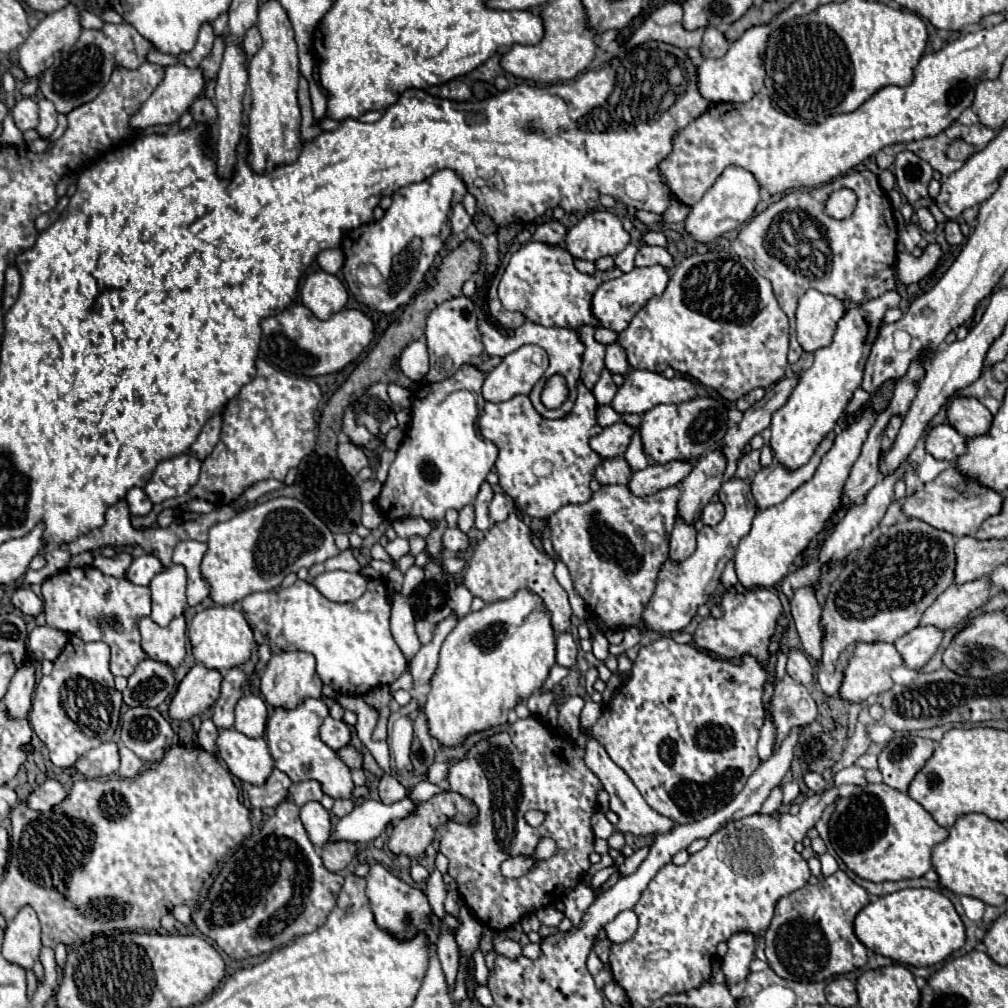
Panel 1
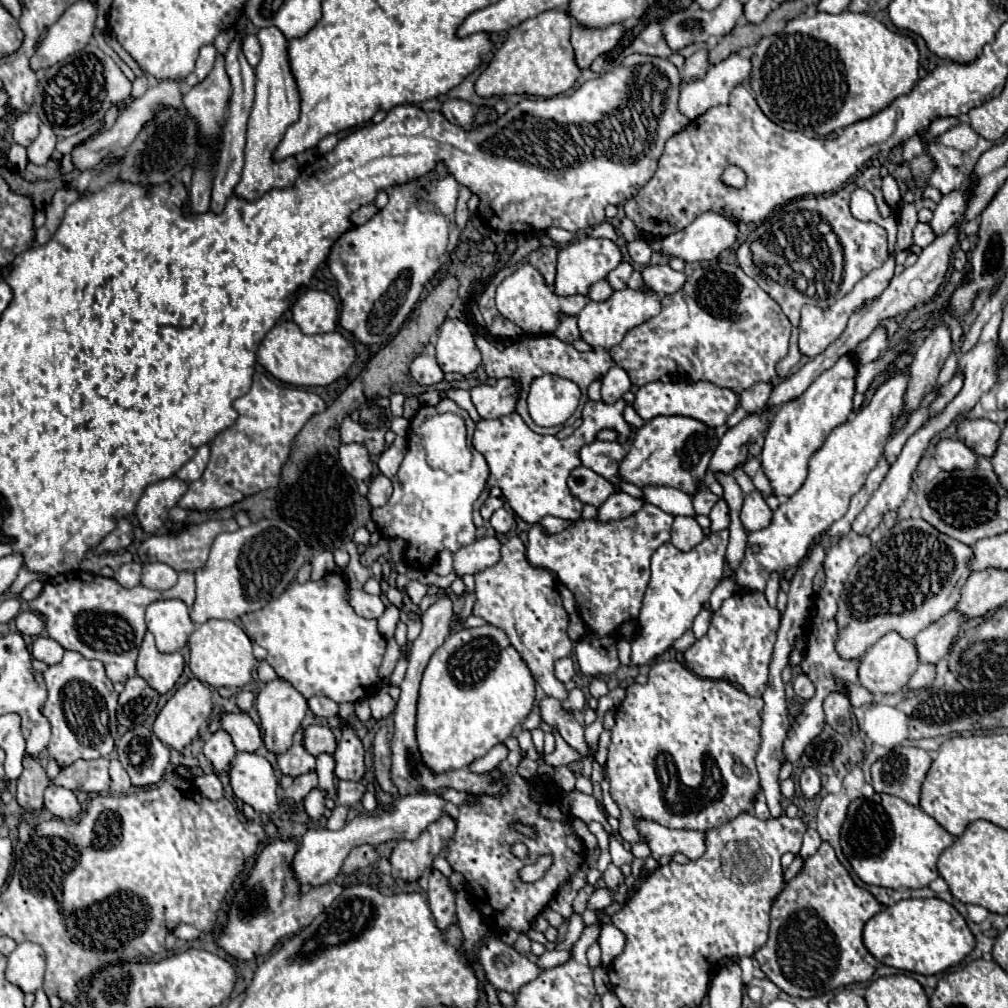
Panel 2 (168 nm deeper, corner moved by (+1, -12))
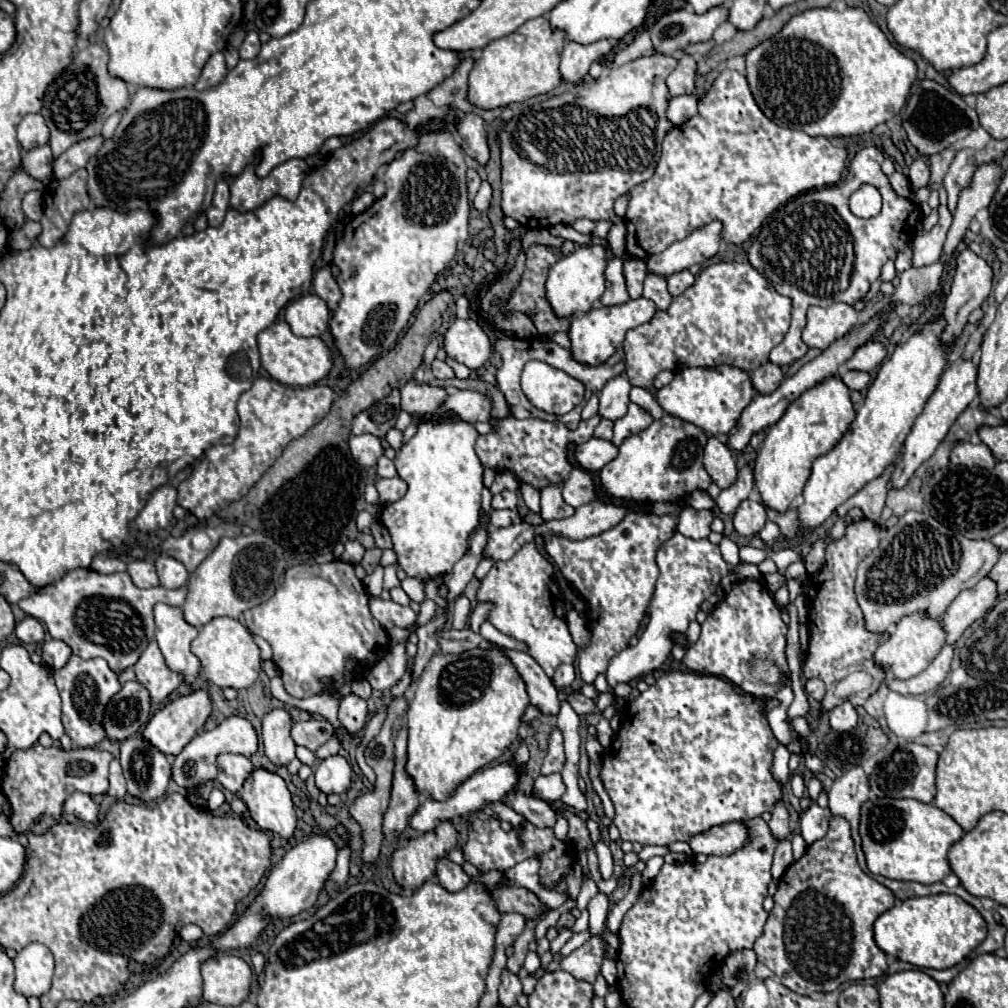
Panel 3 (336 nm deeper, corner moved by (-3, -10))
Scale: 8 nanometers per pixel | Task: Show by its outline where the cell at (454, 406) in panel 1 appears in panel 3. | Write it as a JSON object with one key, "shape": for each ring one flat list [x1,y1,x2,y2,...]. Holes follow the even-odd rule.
{"shape":[[447,419,441,423,421,423,417,433,401,447,401,451,393,459,399,475,407,481,409,491,405,493,403,499,385,505,379,519,391,535,399,567,407,573,407,577,429,581,437,575,451,571,453,565,463,557,469,535,479,525,483,465,473,449,477,435,479,433,475,431,473,425,457,419]]}

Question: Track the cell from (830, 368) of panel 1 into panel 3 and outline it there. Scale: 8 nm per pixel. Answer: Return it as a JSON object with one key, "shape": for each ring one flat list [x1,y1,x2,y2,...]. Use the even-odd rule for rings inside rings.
{"shape":[[831,377,795,399,787,407,785,415,773,427,769,427,755,459,755,485,761,493,763,505,785,513,791,507,793,499,801,495,811,475,813,461,829,453,841,441,841,435,849,429,849,423,853,419,855,409,849,397,849,389,839,377]]}

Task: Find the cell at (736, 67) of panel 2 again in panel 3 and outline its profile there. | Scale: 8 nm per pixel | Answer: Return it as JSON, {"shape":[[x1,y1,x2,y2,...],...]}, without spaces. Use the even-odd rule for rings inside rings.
{"shape":[[681,95,681,97,673,97,669,101,667,107,667,119,673,125,681,125,687,119,691,119,697,113,697,105,699,105,699,97,697,95]]}

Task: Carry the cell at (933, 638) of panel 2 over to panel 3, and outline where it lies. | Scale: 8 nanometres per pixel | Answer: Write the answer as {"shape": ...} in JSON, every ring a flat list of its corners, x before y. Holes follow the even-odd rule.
{"shape":[[989,575,983,577,975,587,961,591,941,617,947,631,947,643,953,645,971,623,981,619,995,605,997,597,997,583,993,583]]}

